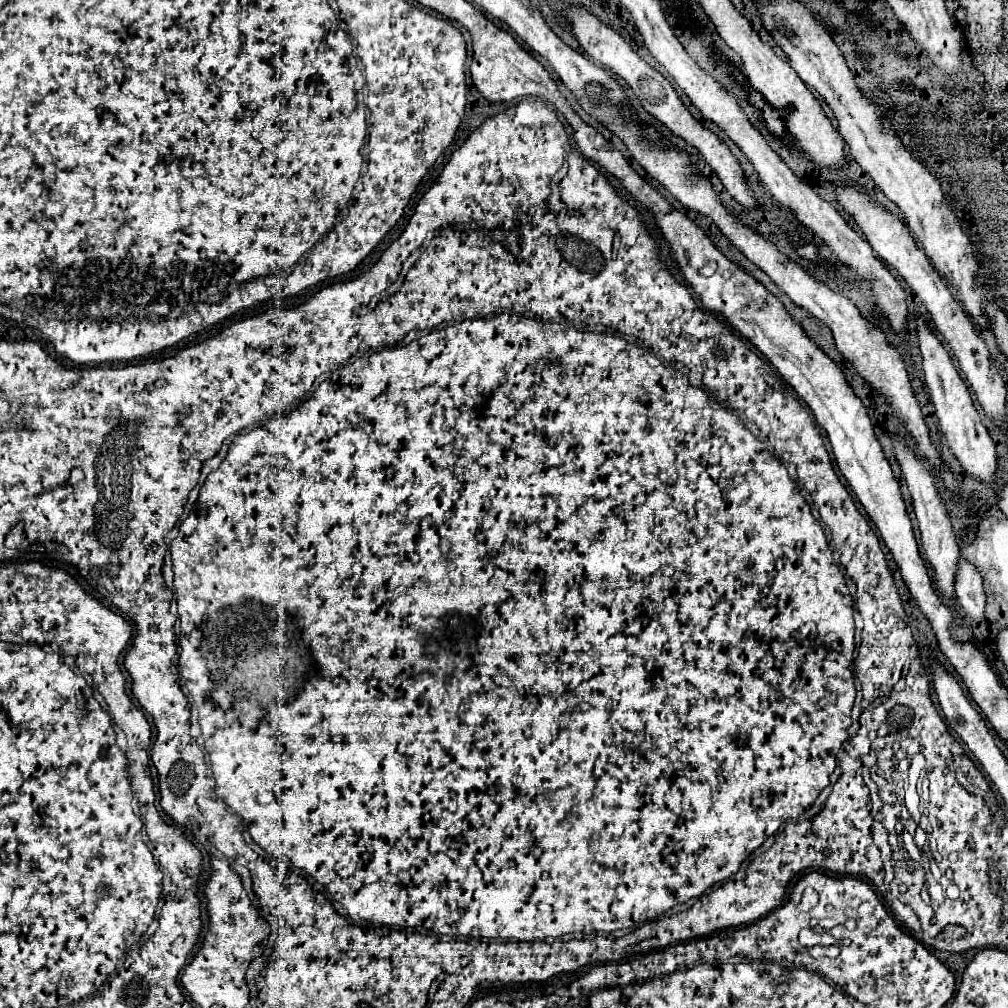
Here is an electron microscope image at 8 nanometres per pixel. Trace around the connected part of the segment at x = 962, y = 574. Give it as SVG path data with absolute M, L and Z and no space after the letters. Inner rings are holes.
M961 557L959 561L959 573L955 583L955 593L959 599L959 605L967 611L971 619L977 623L985 623L985 593L983 593L983 579L977 573L977 569Z

